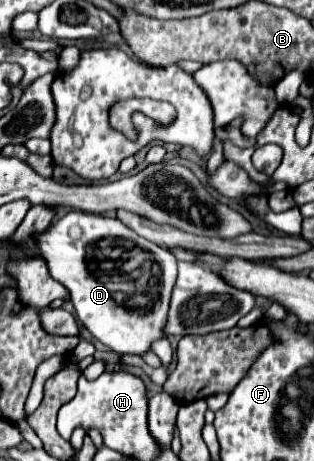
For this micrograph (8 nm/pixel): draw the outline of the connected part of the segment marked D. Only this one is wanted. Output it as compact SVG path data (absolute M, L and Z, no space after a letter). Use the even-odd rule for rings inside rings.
M80 210L68 212L44 234L36 234L34 240L42 250L52 278L70 290L76 316L92 332L92 336L96 336L110 350L118 354L142 356L150 352L154 340L166 336L162 334L162 326L166 326L170 294L174 290L174 278L178 276L178 260L168 248L140 238L118 218L86 214ZM134 246L144 252L150 250L154 264L160 266L158 288L144 286L140 276L134 280L130 278L130 272L134 270L134 266L130 266L130 250Z

